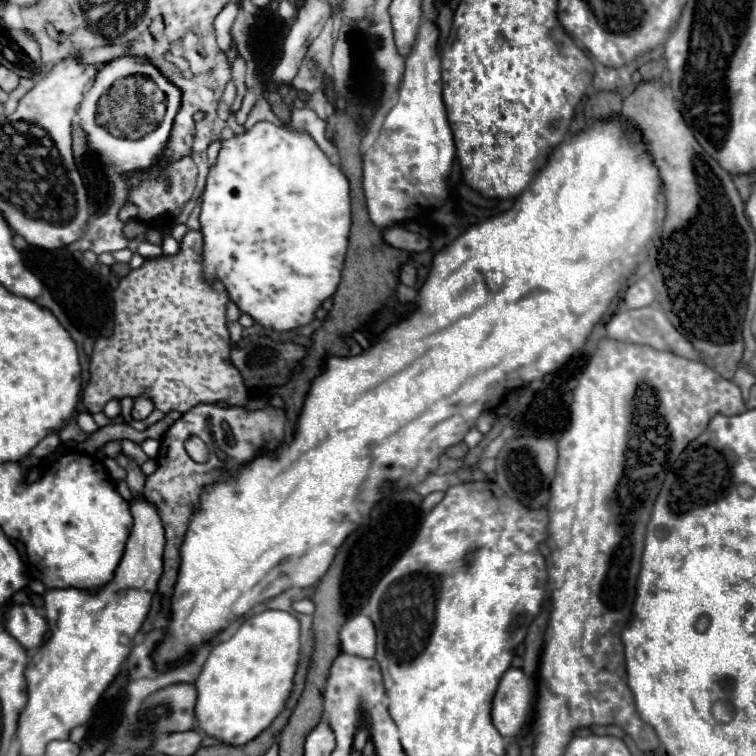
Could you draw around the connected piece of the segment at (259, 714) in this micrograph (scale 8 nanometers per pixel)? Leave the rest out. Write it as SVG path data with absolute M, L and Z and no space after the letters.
M263 610L261 614L245 620L237 632L217 644L195 686L197 686L197 704L195 704L195 730L205 732L221 744L243 746L257 738L283 710L285 700L293 688L293 676L299 662L299 620L283 610Z

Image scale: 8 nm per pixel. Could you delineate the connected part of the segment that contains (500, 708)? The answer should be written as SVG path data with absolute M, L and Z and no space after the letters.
M509 668L499 682L491 710L493 726L499 730L501 736L505 738L519 736L527 712L531 708L531 700L533 692L523 670Z

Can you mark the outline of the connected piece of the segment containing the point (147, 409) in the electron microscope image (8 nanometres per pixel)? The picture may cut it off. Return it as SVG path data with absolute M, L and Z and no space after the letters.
M135 398L135 406L133 406L133 412L131 412L131 416L135 418L135 420L145 420L149 414L151 414L151 410L153 410L155 406L153 406L153 402L151 400L147 400L147 398Z

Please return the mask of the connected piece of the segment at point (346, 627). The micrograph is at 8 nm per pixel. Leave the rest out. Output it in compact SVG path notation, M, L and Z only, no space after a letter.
M355 614L351 616L339 630L339 640L341 640L341 650L355 654L355 656L365 656L373 658L375 656L375 626L369 616L365 614Z

